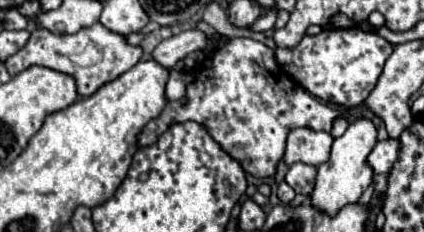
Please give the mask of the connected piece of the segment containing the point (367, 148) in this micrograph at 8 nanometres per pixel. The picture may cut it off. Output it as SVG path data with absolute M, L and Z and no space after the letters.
M356 118L350 122L346 132L340 138L334 138L330 160L318 166L316 186L312 192L312 206L324 210L326 214L336 214L346 204L354 204L360 200L362 192L372 184L374 172L372 166L366 162L372 148L378 142L378 130L370 118Z

